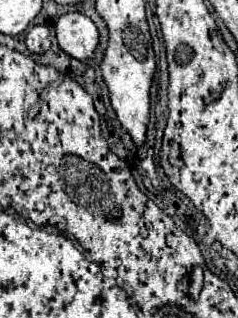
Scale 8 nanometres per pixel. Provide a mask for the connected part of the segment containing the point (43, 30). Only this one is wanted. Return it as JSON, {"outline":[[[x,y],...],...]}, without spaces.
{"outline":[[[33,25],[29,31],[27,31],[27,39],[25,39],[29,51],[33,53],[45,53],[51,45],[49,41],[49,27],[47,25]]]}

